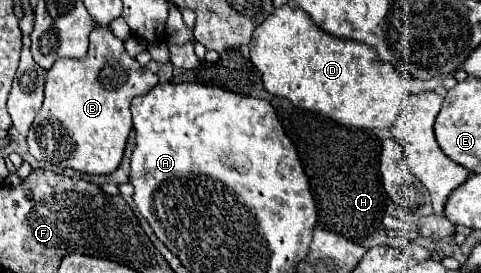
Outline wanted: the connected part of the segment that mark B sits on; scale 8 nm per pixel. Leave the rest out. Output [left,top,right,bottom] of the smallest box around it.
[27,26,159,174]

